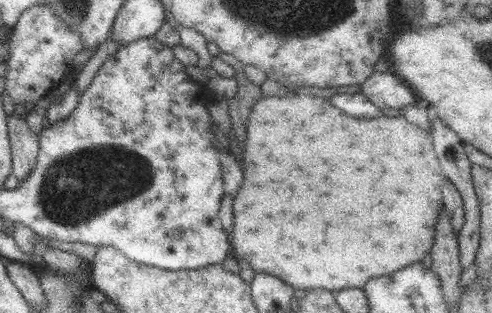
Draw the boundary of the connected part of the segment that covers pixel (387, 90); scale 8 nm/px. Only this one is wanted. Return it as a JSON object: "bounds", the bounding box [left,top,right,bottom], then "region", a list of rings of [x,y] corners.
{"bounds":[361,70,419,110],"region":[[[389,70],[385,73],[373,73],[361,84],[361,92],[377,106],[377,108],[393,108],[401,110],[419,98],[413,89]]]}

